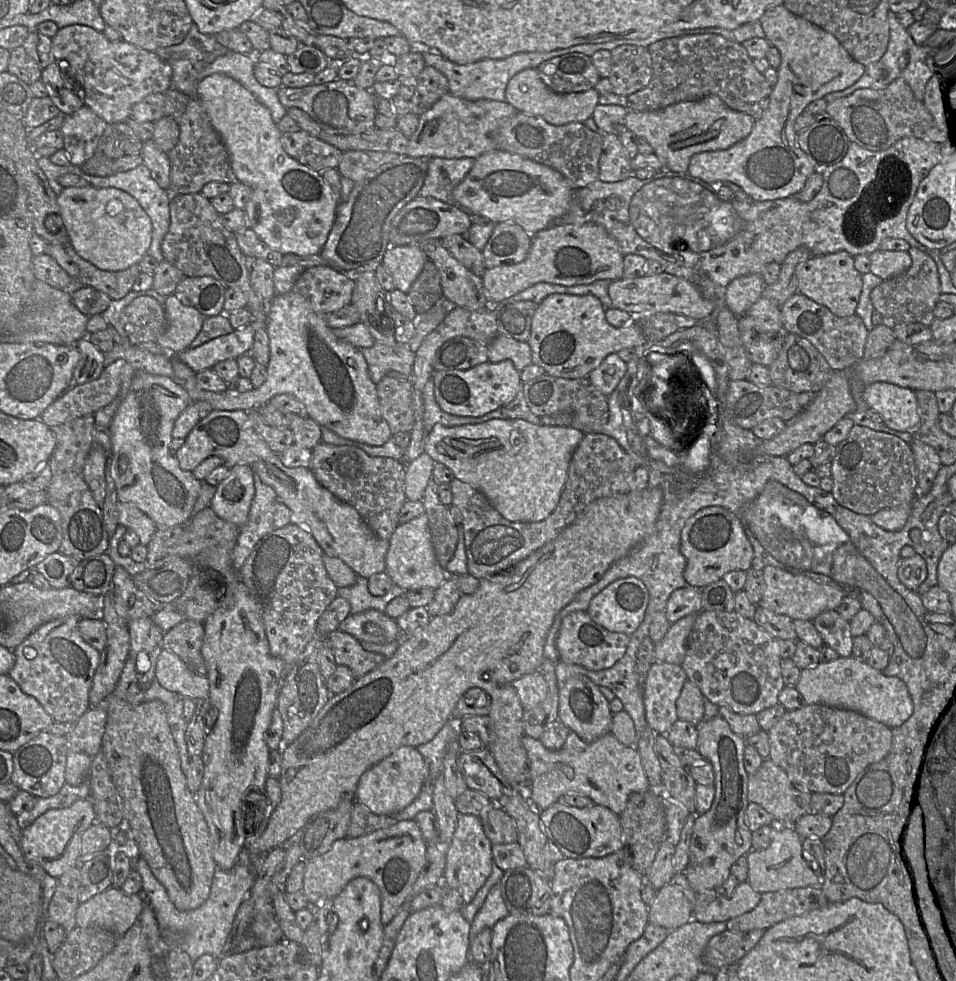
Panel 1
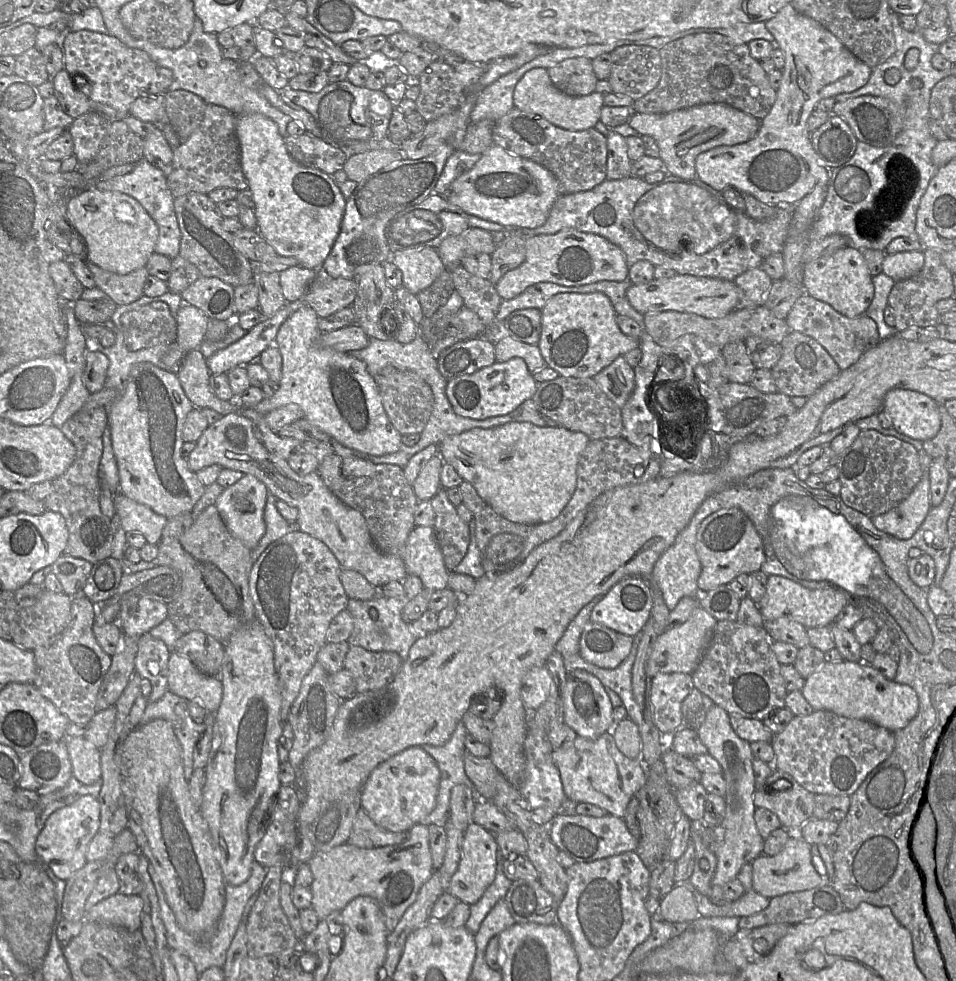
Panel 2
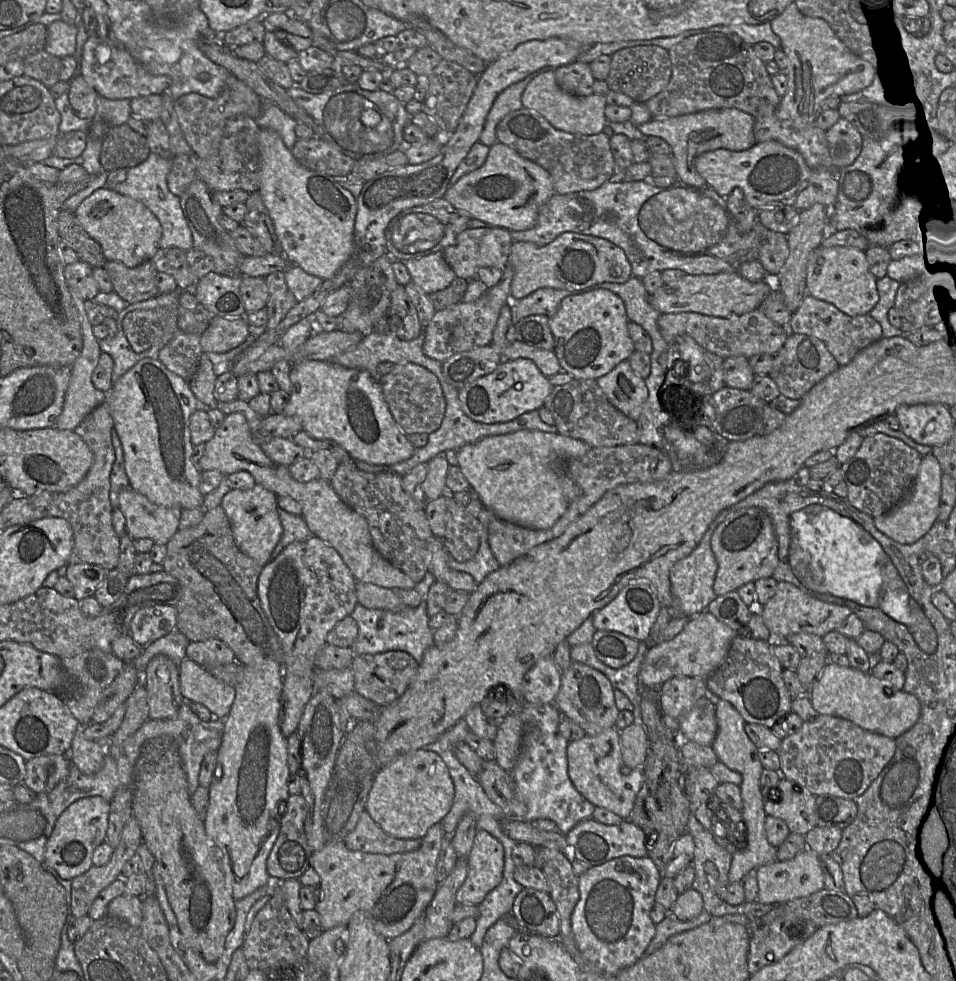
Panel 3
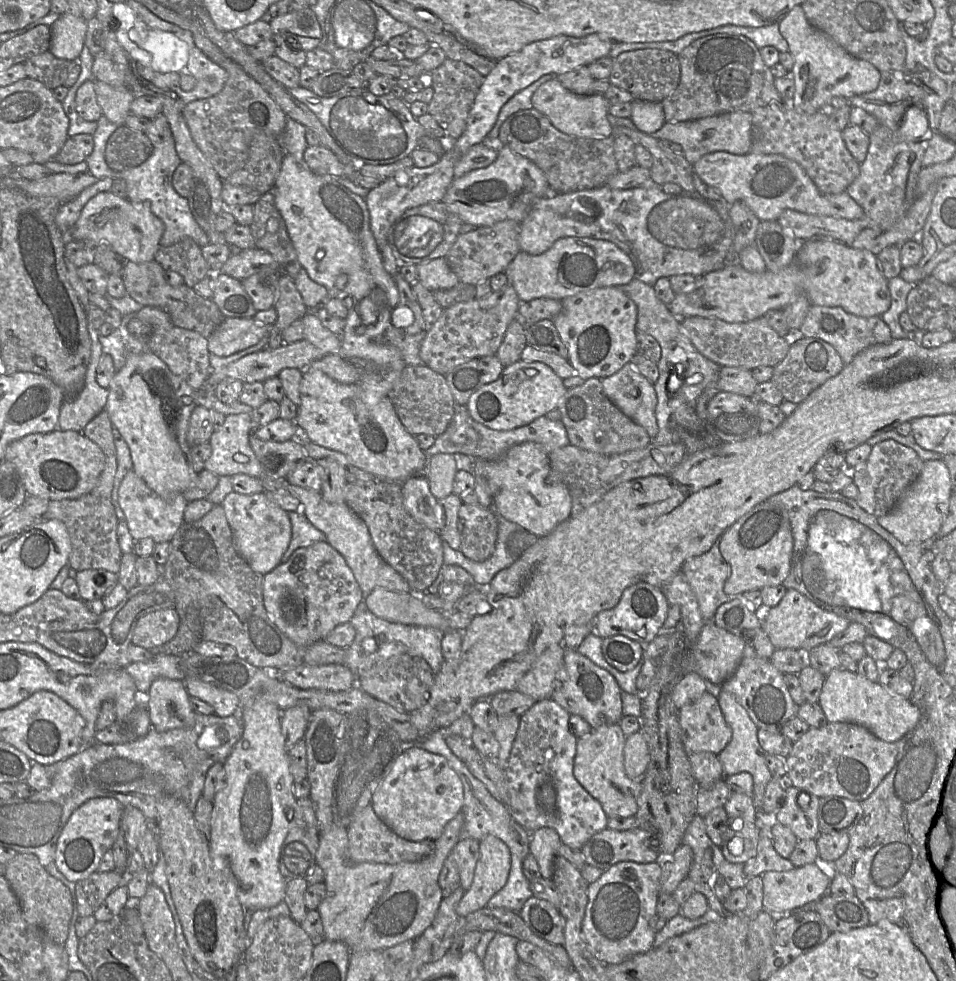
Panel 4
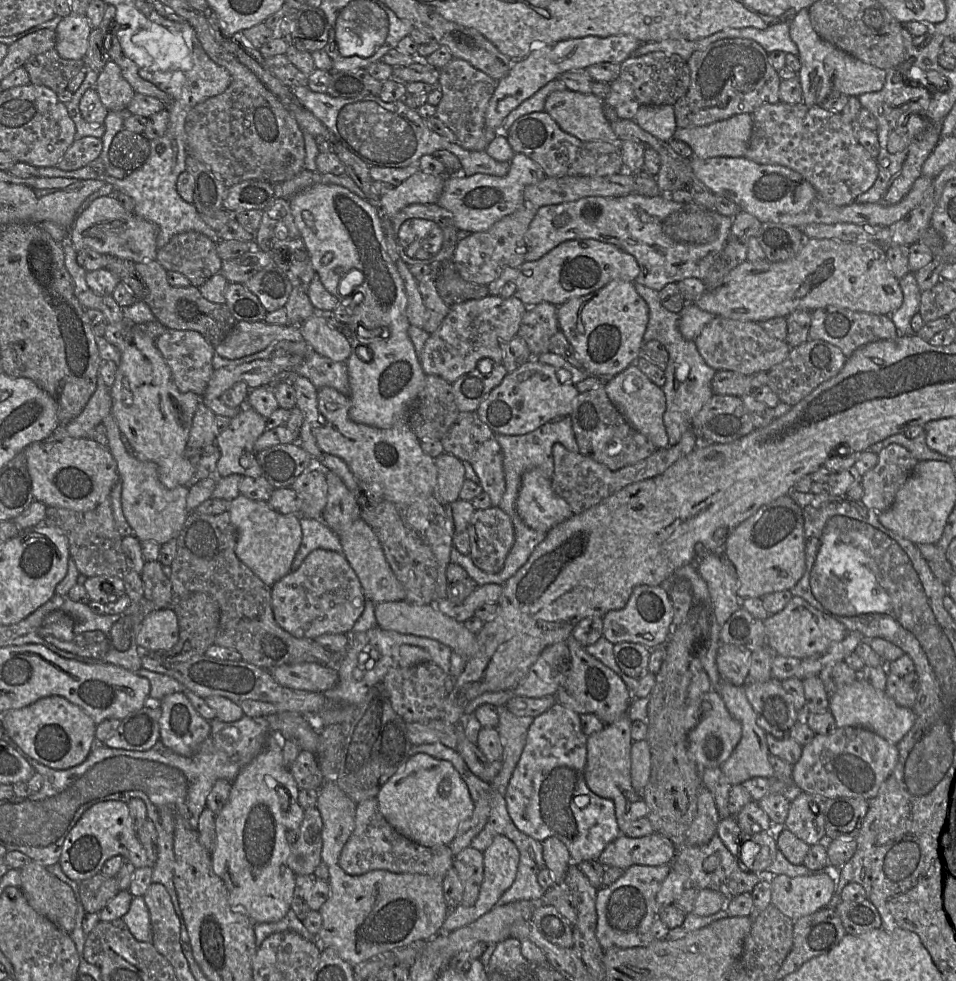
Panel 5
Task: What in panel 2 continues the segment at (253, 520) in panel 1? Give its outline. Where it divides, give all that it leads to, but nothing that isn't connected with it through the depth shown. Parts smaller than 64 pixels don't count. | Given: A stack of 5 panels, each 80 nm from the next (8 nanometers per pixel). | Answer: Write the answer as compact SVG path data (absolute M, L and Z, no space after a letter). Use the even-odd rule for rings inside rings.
M269 492L264 509L266 531L258 545L251 549L252 560L255 561L272 542L297 529L296 523L285 520L276 507L277 498Z

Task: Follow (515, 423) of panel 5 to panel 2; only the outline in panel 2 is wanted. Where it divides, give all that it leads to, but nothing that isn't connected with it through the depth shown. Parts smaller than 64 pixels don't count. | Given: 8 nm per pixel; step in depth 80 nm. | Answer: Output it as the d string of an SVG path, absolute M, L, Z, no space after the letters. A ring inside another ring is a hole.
M514 357L448 380L445 393L456 414L482 420L510 413L525 400L532 399L536 388L537 381L524 359Z

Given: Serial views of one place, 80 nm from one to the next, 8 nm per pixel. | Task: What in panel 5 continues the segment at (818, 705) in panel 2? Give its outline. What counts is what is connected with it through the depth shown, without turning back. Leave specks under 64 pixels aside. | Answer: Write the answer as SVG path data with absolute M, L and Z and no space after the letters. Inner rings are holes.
M861 679L844 685L831 694L828 711L833 715L838 727L866 728L894 745L915 723L915 714L912 709L899 706L885 691L877 690Z

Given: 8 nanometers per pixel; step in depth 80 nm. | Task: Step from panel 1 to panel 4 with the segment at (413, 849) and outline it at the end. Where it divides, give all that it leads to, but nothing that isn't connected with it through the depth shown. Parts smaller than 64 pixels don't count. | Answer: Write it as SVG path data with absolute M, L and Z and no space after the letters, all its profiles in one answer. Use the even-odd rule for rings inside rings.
M459 813L454 819L452 819L444 828L442 835L434 841L434 850L433 852L426 858L417 861L417 862L401 862L398 864L382 864L382 863L373 863L373 862L363 862L357 864L350 864L347 862L346 853L348 848L348 830L347 827L342 825L337 825L332 823L330 827L321 832L320 835L320 845L316 852L316 865L321 867L325 874L325 886L326 886L326 894L322 902L318 907L318 912L321 916L322 926L323 926L323 939L332 940L332 941L340 941L347 945L350 953L362 952L367 950L383 950L397 944L400 944L407 940L416 940L421 934L431 925L433 922L435 915L438 911L439 905L443 899L443 893L439 886L439 874L442 869L443 863L445 859L451 854L454 846L460 839L460 832L464 825L464 818L461 813Z

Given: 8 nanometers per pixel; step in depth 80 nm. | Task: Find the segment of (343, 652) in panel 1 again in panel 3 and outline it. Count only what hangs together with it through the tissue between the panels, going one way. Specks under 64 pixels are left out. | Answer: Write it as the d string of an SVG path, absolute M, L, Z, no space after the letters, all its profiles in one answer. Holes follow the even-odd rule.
M387 651L379 654L354 656L350 669L354 675L355 691L379 706L393 703L400 698L414 680L419 663L404 651Z

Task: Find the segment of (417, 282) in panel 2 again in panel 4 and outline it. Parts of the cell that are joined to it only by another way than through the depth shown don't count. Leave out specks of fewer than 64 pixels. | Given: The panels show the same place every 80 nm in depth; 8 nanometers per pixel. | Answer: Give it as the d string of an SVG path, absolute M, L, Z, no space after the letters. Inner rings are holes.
M444 257L416 265L418 281L430 291L449 289L459 281Z

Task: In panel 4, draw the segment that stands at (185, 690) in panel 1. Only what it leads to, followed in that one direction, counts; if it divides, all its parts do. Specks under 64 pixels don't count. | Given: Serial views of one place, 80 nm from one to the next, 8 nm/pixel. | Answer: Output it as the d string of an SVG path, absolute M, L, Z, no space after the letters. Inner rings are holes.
M185 676L183 680L190 697L196 697L211 705L219 717L238 715L241 702L238 696L195 677Z

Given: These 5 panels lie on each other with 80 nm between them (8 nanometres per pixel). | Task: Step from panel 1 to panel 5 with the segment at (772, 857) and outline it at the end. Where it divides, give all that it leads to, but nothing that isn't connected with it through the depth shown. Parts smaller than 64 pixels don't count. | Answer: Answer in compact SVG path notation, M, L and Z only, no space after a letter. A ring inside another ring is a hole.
M825 873L770 879L771 904L793 921L826 908L835 894L835 881Z

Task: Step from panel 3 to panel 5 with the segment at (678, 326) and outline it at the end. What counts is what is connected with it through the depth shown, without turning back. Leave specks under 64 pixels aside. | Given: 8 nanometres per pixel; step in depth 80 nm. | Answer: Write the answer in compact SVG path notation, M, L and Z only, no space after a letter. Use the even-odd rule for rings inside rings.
M716 316L695 339L695 345L705 362L718 370L735 371L751 375L759 371L769 371L783 362L791 347L786 342L768 333L758 322L740 321Z

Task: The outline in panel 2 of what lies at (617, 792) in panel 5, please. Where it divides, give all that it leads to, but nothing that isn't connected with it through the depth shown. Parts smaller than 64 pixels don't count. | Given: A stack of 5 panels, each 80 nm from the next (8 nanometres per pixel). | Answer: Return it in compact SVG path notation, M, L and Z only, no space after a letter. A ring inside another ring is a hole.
M611 731L597 739L578 735L569 747L554 749L552 758L568 799L593 804L622 819L632 796L647 781L642 760L626 757L617 747Z

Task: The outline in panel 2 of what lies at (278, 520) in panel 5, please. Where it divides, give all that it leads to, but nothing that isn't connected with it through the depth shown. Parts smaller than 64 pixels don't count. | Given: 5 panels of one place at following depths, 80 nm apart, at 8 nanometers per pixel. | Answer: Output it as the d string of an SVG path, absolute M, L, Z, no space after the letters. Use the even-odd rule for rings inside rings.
M244 474L235 484L224 488L214 506L231 534L249 548L255 548L266 531L264 509L269 490L263 482L251 474Z

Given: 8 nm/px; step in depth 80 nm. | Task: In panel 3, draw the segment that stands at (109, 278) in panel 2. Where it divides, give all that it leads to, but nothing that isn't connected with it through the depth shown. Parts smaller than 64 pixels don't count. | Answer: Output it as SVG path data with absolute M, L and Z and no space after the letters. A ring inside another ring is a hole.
M107 261L103 269L108 273L113 292L130 304L159 296L157 269L151 261L129 268L121 262Z

